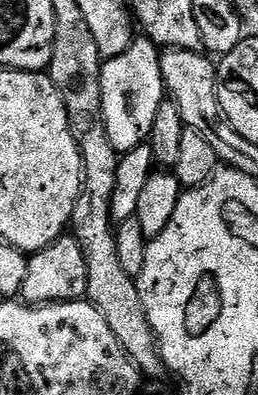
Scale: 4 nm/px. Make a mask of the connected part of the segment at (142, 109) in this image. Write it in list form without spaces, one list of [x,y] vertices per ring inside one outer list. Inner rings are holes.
[[[147,36],[135,39],[122,55],[102,62],[100,95],[104,127],[108,127],[108,139],[119,154],[147,144],[156,118],[156,111],[167,96],[162,81],[162,53]]]

